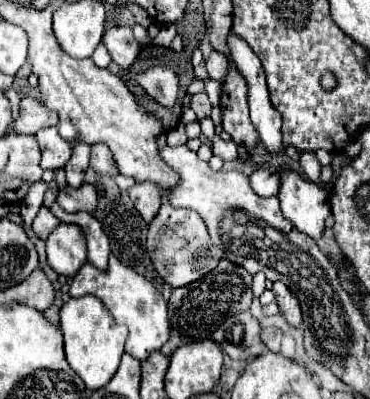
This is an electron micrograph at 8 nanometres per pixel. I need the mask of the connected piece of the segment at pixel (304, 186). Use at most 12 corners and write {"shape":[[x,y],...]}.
{"shape":[[281,165],[281,209],[321,251],[339,259],[333,233],[329,195]]}

